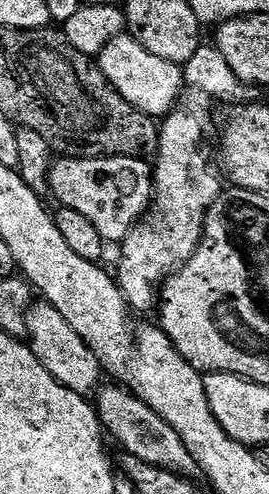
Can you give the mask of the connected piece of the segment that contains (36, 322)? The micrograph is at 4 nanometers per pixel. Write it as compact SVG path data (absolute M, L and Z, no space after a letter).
M37 301L28 310L26 338L42 368L46 368L46 372L50 372L50 376L54 376L54 380L58 380L66 388L88 396L101 385L100 361L94 356L94 352L90 352L82 336L78 336L78 332L74 332L74 328L66 324L66 316L62 316L62 312L58 312L47 302Z

